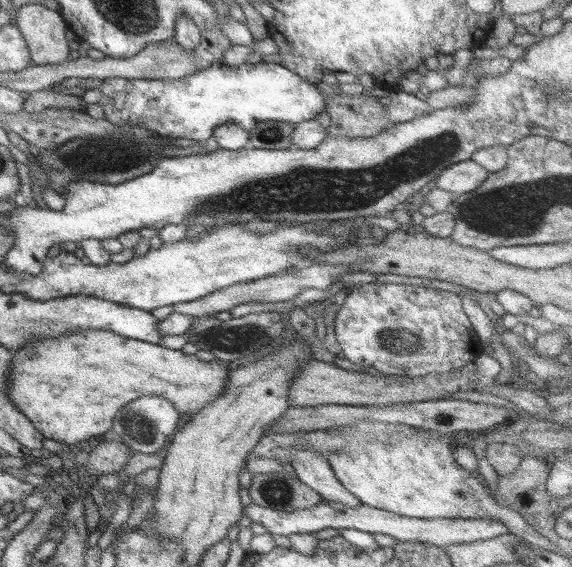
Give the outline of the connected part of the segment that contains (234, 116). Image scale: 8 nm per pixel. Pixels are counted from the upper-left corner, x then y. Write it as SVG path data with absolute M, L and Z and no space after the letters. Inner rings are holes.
M221 60L215 61L200 71L173 80L105 79L97 89L87 89L81 99L86 105L97 104L97 106L101 106L105 120L109 124L119 127L143 125L145 129L149 129L161 137L178 142L183 138L183 140L195 144L197 144L197 140L201 144L210 144L211 133L217 126L233 124L249 131L264 120L294 125L305 120L316 119L317 114L321 114L326 107L324 94L315 87L313 81L306 77L300 77L282 64L261 62L253 66L245 63L239 66L227 66Z

